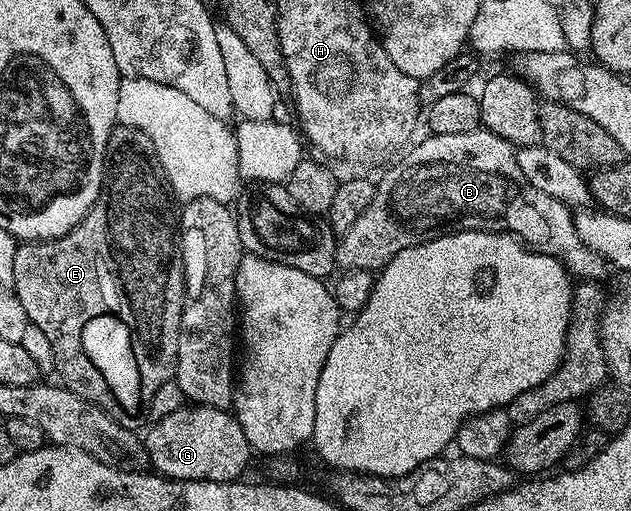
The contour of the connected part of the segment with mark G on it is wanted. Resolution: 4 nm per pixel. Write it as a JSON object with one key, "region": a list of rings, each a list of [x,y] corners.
{"region":[[[194,404],[184,405],[183,408],[178,409],[177,412],[173,412],[172,415],[165,416],[163,418],[156,419],[151,425],[153,425],[148,434],[144,437],[144,447],[148,458],[148,461],[152,462],[152,469],[159,473],[162,477],[171,479],[172,481],[203,481],[203,482],[233,482],[238,481],[244,474],[242,474],[249,462],[249,456],[252,457],[253,451],[245,439],[244,429],[241,428],[240,422],[236,420],[234,413],[227,410],[215,409],[212,406],[197,406]]]}

